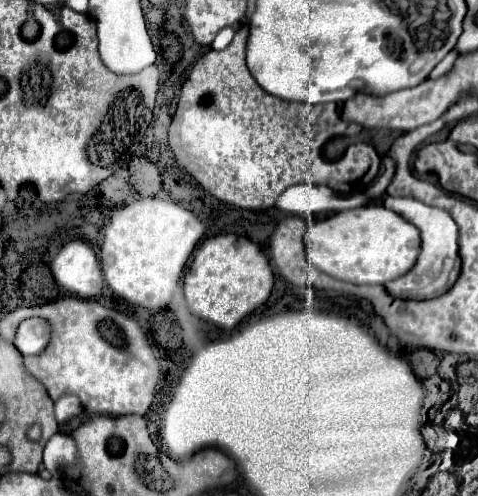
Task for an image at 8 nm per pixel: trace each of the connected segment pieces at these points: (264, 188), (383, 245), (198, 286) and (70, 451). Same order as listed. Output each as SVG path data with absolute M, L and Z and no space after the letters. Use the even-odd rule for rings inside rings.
M247 25L235 33L229 47L223 51L207 51L195 65L181 89L181 97L177 103L177 111L173 123L169 127L169 147L175 153L177 163L197 179L197 183L217 197L223 203L263 211L275 205L275 199L291 185L303 181L303 161L305 161L305 181L315 185L327 185L339 193L357 193L363 191L379 173L379 155L367 143L351 143L347 145L353 135L361 131L357 123L347 123L339 117L337 105L305 105L305 103L291 103L281 101L265 93L245 65L245 47L247 47ZM301 121L309 121L315 127L315 135L309 137Z
M363 205L317 221L305 233L311 265L353 285L385 285L411 271L421 253L421 235L413 223L383 205Z
M227 233L227 235L209 237L195 249L193 263L183 277L183 295L185 295L187 307L193 315L197 315L199 319L203 319L207 323L213 323L215 327L219 327L223 331L231 331L241 323L243 317L253 313L257 307L261 307L269 299L273 285L275 285L275 277L273 277L269 259L261 251L261 247L253 241L249 241L247 237L237 237L233 233Z
M53 435L43 451L43 463L45 469L51 475L57 475L59 469L63 467L71 467L77 463L77 445L69 435Z

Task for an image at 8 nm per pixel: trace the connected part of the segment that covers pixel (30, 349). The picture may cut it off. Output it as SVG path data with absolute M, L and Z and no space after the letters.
M33 317L25 319L19 325L19 331L15 335L15 347L27 357L27 355L41 355L47 349L51 337L51 325L45 319Z

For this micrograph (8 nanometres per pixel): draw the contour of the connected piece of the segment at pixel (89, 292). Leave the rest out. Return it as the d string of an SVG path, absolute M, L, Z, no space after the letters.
M81 239L65 243L51 261L51 273L61 291L95 299L103 289L103 271L95 251Z

